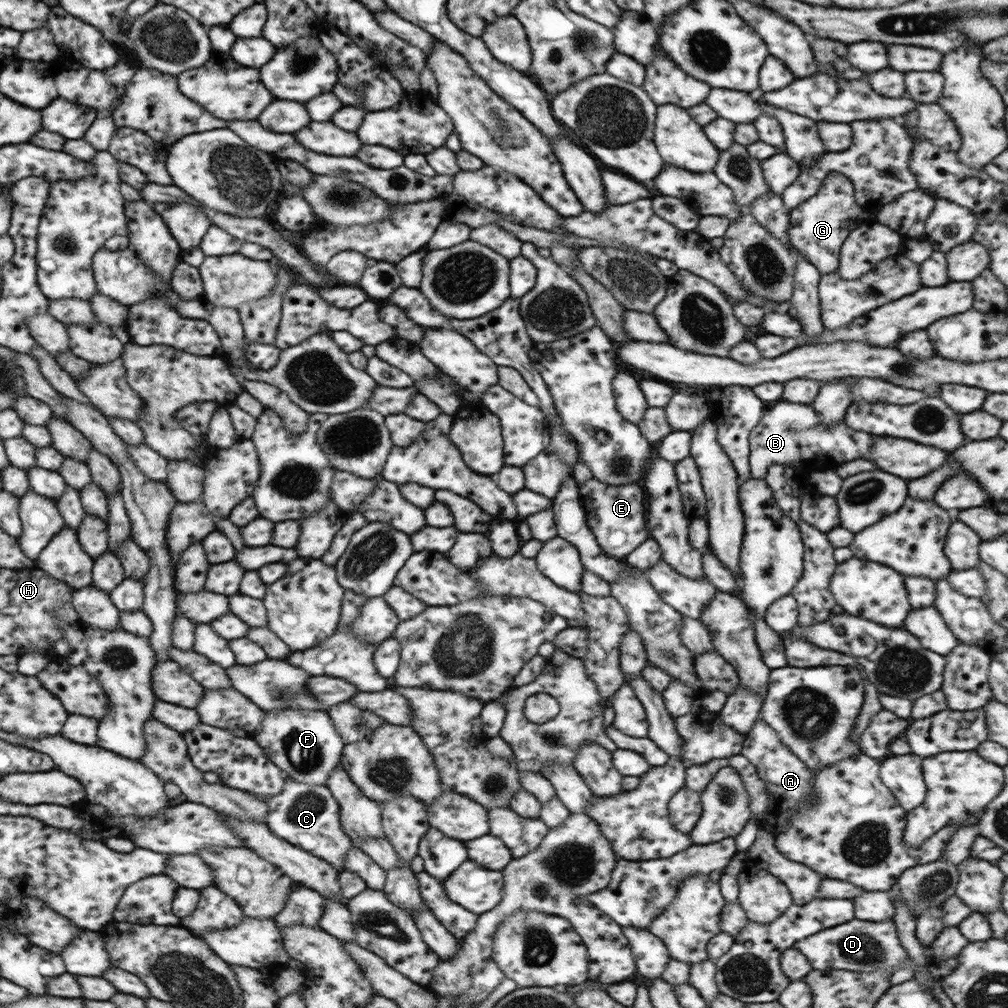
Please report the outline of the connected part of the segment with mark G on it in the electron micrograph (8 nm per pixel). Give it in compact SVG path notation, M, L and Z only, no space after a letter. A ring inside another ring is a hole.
M830 172L818 192L789 211L791 225L788 229L790 247L799 250L822 275L839 267L841 246L846 237L869 218L869 211L855 201L853 184L838 172Z

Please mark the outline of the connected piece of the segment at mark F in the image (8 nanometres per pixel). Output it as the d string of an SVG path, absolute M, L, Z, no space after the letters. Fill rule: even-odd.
M282 709L265 711L253 739L271 762L296 782L324 786L328 775L341 762L345 742L326 710Z

